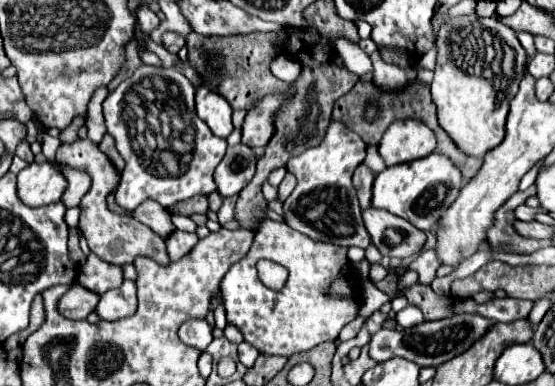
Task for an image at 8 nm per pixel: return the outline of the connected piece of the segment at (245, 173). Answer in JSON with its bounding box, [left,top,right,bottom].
[214,145,256,197]

